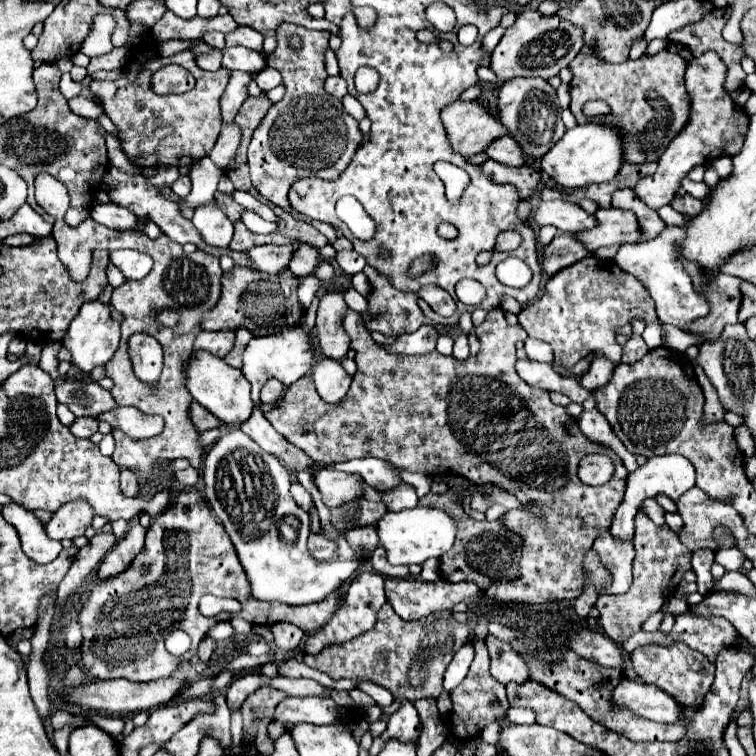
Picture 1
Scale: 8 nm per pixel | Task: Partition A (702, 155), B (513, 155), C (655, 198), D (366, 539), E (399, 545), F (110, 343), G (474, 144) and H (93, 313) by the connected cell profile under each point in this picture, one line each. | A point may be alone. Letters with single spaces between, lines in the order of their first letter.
A C
B
D
E
F H
G

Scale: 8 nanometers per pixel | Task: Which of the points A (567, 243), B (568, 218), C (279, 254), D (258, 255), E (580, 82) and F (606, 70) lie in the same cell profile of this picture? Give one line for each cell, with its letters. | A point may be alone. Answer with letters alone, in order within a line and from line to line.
A
B
C D
E F

